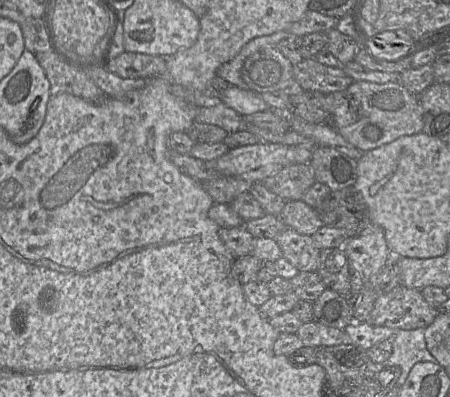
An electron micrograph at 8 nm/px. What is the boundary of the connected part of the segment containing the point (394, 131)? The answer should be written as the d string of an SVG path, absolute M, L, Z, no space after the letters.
M398 81L378 84L353 82L347 89L326 95L331 125L358 149L367 152L404 135L423 132L424 113L419 96Z

